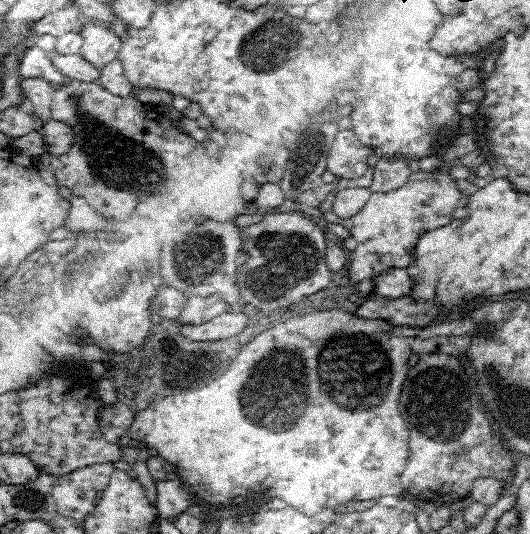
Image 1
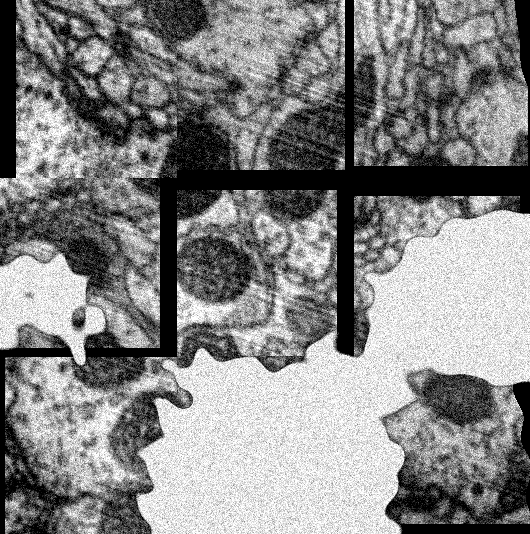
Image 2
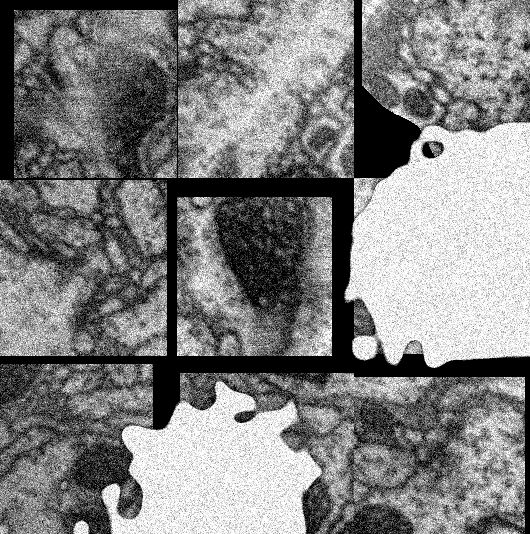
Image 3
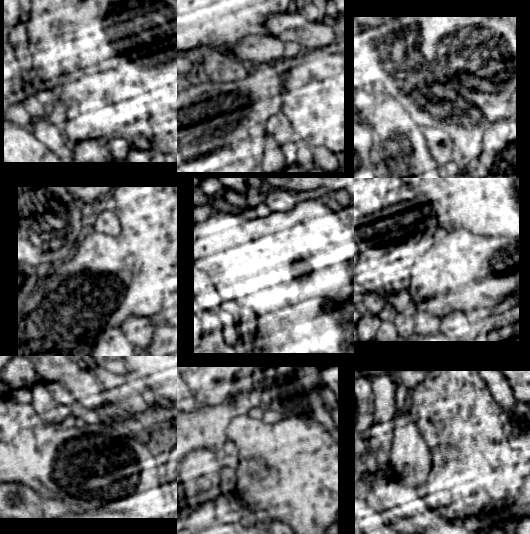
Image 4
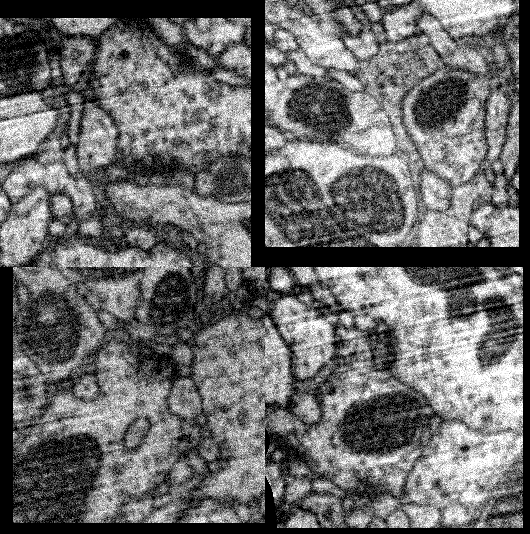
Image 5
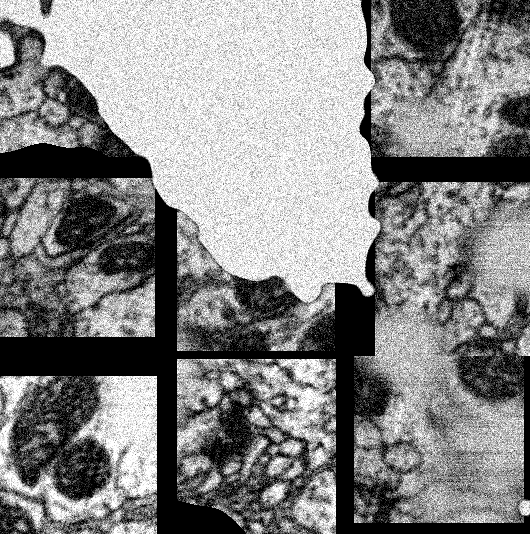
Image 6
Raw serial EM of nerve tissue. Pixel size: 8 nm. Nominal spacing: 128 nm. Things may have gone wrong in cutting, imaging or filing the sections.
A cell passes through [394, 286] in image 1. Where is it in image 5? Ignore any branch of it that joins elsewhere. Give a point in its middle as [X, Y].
[135, 509]

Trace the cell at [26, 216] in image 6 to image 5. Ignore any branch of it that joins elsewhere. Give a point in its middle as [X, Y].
[329, 51]

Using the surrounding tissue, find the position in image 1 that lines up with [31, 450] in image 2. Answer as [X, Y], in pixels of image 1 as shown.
[341, 489]

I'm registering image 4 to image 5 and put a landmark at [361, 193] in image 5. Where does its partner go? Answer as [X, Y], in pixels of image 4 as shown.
[476, 52]

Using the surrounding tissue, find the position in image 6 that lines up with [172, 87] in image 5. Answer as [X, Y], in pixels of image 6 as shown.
[438, 247]

